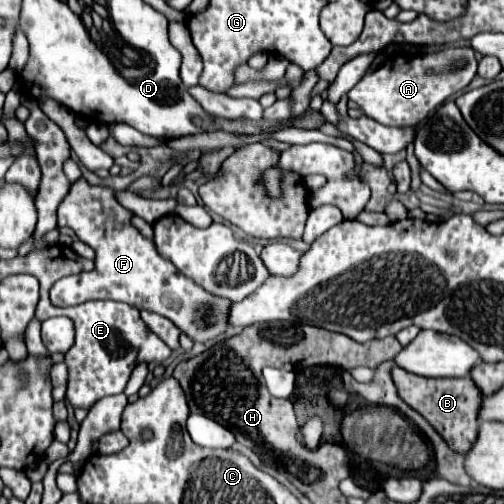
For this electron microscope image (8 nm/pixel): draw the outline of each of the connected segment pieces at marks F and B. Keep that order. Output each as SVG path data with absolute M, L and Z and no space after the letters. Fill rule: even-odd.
M78 179L78 183L72 183L68 195L64 197L64 201L58 207L58 225L70 227L82 243L90 245L96 251L96 267L90 273L78 273L78 275L62 277L60 281L56 281L50 289L50 301L56 307L70 307L70 305L78 305L78 303L84 303L90 299L122 301L128 305L134 305L136 309L148 309L148 311L168 317L182 333L186 333L196 343L206 343L206 341L212 341L218 335L226 333L226 329L230 327L228 317L230 317L232 301L208 293L204 287L198 287L198 283L194 279L178 273L176 267L158 253L154 241L146 239L136 227L132 227L130 217L132 217L132 213L114 199L114 189L92 187L86 183L86 179Z
M394 367L392 371L394 383L402 395L402 399L414 407L420 415L424 415L434 429L440 431L440 435L446 439L446 443L458 451L468 453L472 445L478 439L478 427L480 427L480 407L482 407L482 391L478 385L470 379L428 379L414 373L408 373L400 367Z

